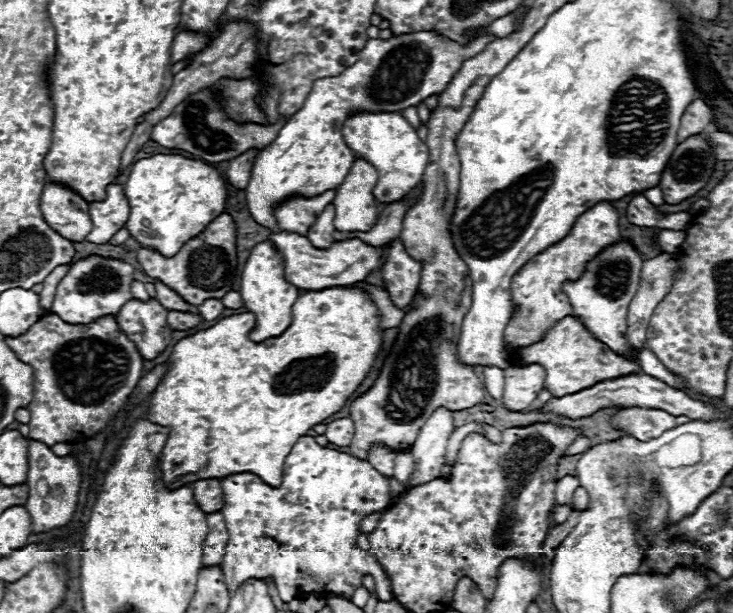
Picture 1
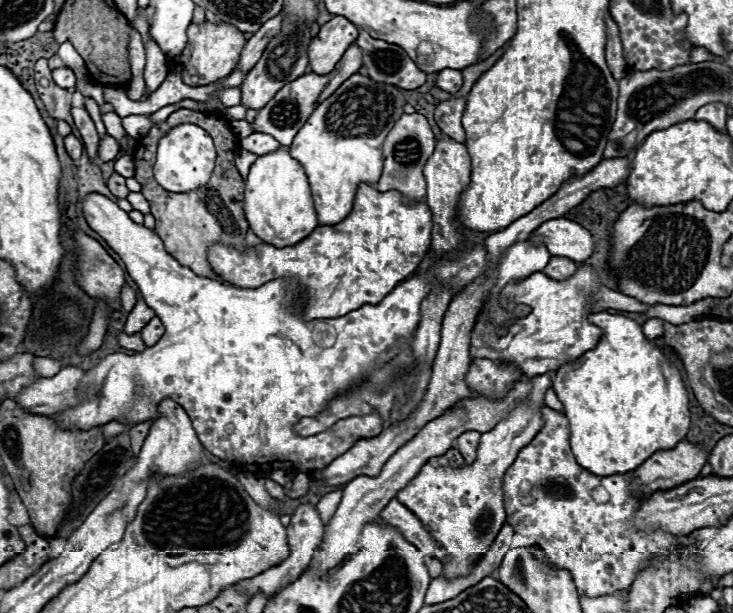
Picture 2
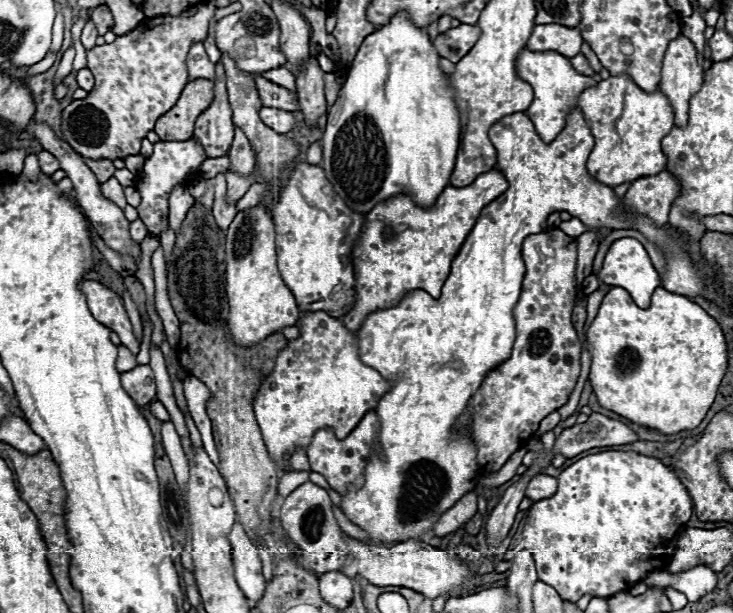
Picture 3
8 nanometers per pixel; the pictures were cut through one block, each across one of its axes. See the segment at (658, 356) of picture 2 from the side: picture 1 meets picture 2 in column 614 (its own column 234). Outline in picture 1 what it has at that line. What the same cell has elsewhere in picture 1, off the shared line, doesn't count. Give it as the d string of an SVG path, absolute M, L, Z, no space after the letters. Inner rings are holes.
M326 288L322 292L302 292L296 300L296 308L292 310L292 324L280 334L280 336L272 336L272 338L266 338L264 342L256 344L248 338L248 334L254 330L256 326L256 316L252 312L246 312L246 332L242 332L242 314L234 314L234 316L228 316L228 318L220 318L212 328L208 330L200 330L196 332L194 336L188 336L188 338L182 338L176 346L174 346L174 352L170 356L170 362L172 362L172 368L170 372L166 374L166 378L162 380L162 384L156 388L154 396L152 396L152 406L150 406L150 412L146 414L148 420L156 422L156 424L166 424L170 428L170 436L166 440L166 446L162 450L162 456L160 456L160 468L162 468L162 478L164 478L164 484L168 488L176 488L176 486L182 486L182 484L190 484L190 482L196 482L196 480L202 480L202 478L224 478L224 476L230 476L230 474L242 474L242 472L250 472L250 474L256 474L260 476L266 484L270 486L278 486L282 482L282 466L284 466L284 460L286 456L290 454L292 446L298 442L300 436L304 436L310 428L314 428L316 424L324 422L326 418L330 418L332 414L340 412L348 398L356 392L356 388L364 382L364 378L370 374L372 366L376 364L376 358L382 350L382 342L384 342L384 330L380 328L380 312L376 308L376 304L372 302L370 294L360 290L360 288Z

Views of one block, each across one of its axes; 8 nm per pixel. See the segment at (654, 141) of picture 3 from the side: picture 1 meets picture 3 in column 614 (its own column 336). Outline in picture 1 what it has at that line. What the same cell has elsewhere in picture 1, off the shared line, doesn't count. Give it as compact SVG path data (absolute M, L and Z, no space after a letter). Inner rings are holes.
M410 32L410 34L402 34L402 36L392 36L388 40L370 38L366 42L364 50L360 52L358 60L350 68L346 68L338 76L320 78L314 82L314 88L308 94L302 108L292 116L290 122L284 124L284 128L280 130L276 140L258 154L254 168L252 168L250 184L246 186L246 202L248 202L248 210L250 210L252 218L262 226L278 230L276 218L272 216L272 210L278 202L282 202L284 198L294 196L294 194L300 194L304 198L318 196L334 186L340 186L344 182L344 178L348 176L348 172L354 164L354 158L356 158L354 152L342 142L342 132L340 132L350 114L354 114L354 112L402 112L408 106L418 106L428 96L442 94L446 90L446 84L454 78L454 72L458 72L458 68L462 66L462 62L468 60L470 56L476 56L478 52L482 52L486 48L486 44L494 40L495 37L492 35L483 35L482 38L474 40L470 46L458 46L452 40L446 40L446 36L440 36L436 32Z

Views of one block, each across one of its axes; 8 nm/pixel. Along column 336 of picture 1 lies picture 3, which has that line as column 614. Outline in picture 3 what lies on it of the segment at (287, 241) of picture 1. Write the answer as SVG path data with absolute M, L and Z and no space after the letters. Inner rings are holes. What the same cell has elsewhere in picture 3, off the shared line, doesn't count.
M620 238L610 246L610 250L604 258L602 270L598 272L598 280L602 280L604 284L610 284L610 286L626 288L640 308L648 308L650 300L652 300L652 292L658 286L662 286L660 276L656 272L656 268L652 266L648 252L644 250L644 246L636 238Z

